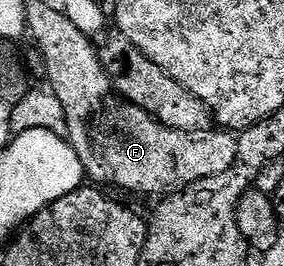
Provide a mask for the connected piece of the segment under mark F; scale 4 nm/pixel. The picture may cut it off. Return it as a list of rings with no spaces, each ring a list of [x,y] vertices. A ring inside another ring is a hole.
[[[118,101],[115,107],[109,107],[97,116],[96,147],[109,178],[114,178],[124,190],[134,195],[173,195],[196,181],[204,181],[204,177],[216,177],[216,173],[232,169],[238,160],[238,135],[235,132],[211,129],[204,133],[180,133],[168,129],[131,103]]]

